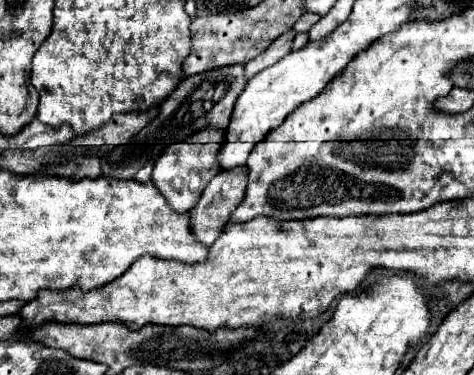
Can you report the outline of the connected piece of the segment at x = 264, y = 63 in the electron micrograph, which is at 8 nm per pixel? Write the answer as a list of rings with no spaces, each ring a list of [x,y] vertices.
[[[293,30],[285,32],[283,36],[279,36],[265,52],[261,52],[255,60],[247,62],[247,66],[245,66],[245,76],[247,76],[247,78],[253,78],[257,72],[261,72],[261,70],[273,66],[273,64],[279,62],[283,56],[287,56],[287,54],[291,52],[291,48],[293,48],[293,38],[295,38],[295,32],[293,32]]]

